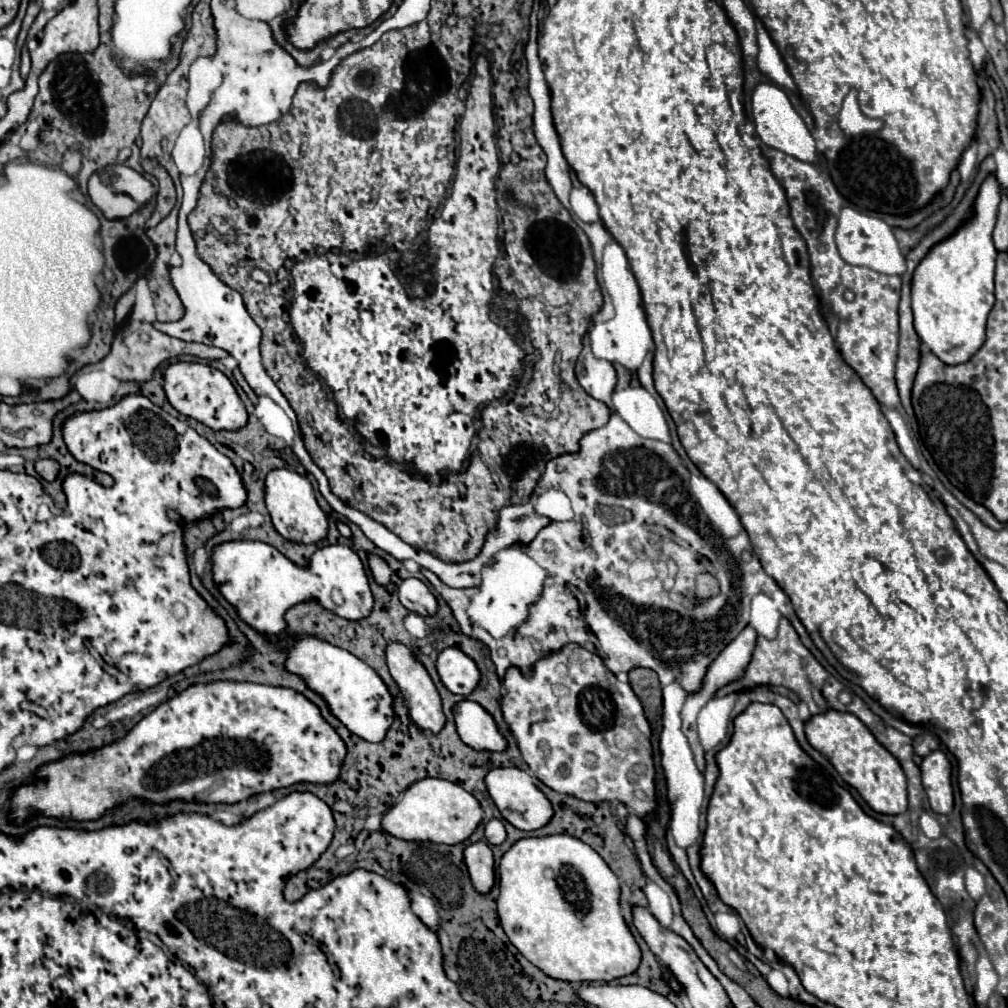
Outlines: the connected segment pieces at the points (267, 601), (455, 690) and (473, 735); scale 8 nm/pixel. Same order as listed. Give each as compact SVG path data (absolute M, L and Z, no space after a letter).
M222 542L212 550L212 578L240 618L274 644L288 634L284 614L296 602L316 598L324 608L350 621L367 617L374 605L366 570L358 554L345 544L318 548L310 558L308 568L300 568L266 542Z
M458 648L442 650L436 660L436 670L438 670L442 684L452 694L468 696L480 680L480 672L478 672L474 660Z
M462 700L454 706L454 722L460 740L474 750L494 750L506 748L506 740L500 736L494 718L476 702Z

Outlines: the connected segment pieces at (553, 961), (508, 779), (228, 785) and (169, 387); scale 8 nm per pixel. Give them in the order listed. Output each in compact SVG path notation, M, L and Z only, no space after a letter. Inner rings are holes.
M568 834L522 838L502 856L498 874L500 924L508 940L544 974L566 982L610 982L638 968L640 948L620 914L618 878L594 848Z
M494 768L486 774L484 778L486 782L486 788L488 788L488 794L490 798L494 800L494 804L498 806L500 814L518 830L526 830L526 832L532 832L532 830L538 830L542 826L546 826L552 818L552 804L548 802L548 798L534 786L532 778L520 770L520 768Z
M232 680L192 684L144 716L120 742L84 756L72 754L60 762L42 766L38 770L40 780L34 786L22 786L14 792L12 816L16 822L22 822L28 820L32 812L40 810L46 816L94 820L100 818L104 810L134 796L152 802L182 798L234 804L258 792L286 788L296 782L330 784L338 778L344 756L346 746L342 738L322 720L320 710L294 690Z
M174 362L164 374L164 392L168 402L184 416L194 418L212 430L238 430L246 424L248 414L244 402L236 394L232 382L216 368L198 362Z

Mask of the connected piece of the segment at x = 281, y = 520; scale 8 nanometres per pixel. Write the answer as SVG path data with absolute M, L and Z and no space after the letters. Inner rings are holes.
M282 468L282 470L272 470L266 476L264 484L266 484L266 488L264 488L266 508L270 512L272 524L274 524L278 534L282 534L286 540L302 542L302 544L314 544L326 536L326 530L328 530L326 514L318 506L314 490L304 476L300 476L298 472Z

